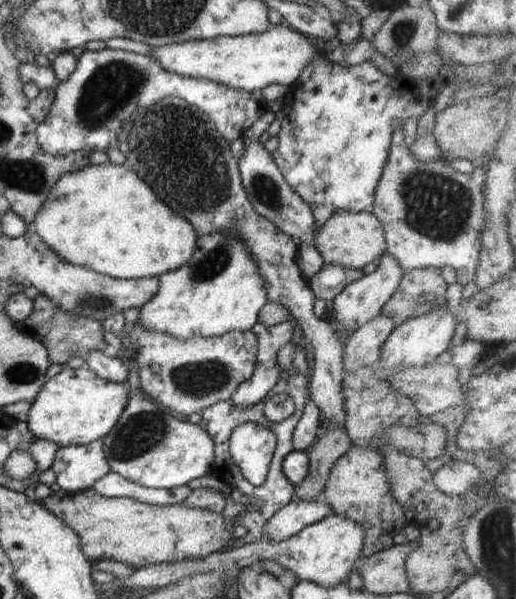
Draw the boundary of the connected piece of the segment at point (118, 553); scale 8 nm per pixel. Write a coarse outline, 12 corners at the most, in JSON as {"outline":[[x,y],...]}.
{"outline":[[59,489],[85,558],[139,568],[236,544],[236,517]]}

